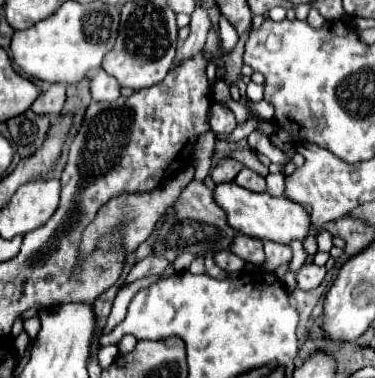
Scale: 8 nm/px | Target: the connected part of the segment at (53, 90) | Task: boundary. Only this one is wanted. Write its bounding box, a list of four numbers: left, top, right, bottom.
[34,84,66,114]

